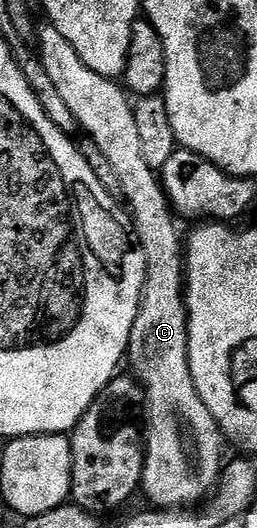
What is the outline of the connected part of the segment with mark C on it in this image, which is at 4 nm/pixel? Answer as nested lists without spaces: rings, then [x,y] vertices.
[[[48,23],[42,25],[42,29],[40,26],[35,33],[35,48],[41,58],[43,67],[47,67],[47,75],[55,82],[55,88],[59,91],[60,97],[67,103],[67,108],[75,115],[78,126],[85,133],[84,136],[88,140],[93,141],[95,147],[99,147],[99,151],[103,151],[103,155],[107,155],[107,159],[115,171],[115,176],[119,179],[119,187],[121,188],[120,196],[123,198],[124,204],[132,216],[133,231],[137,235],[137,242],[141,245],[141,250],[145,256],[145,282],[143,283],[143,291],[139,299],[139,311],[135,315],[135,323],[131,327],[129,348],[127,350],[127,365],[133,368],[131,370],[132,376],[136,378],[143,390],[143,417],[145,413],[145,425],[143,421],[145,466],[143,467],[139,489],[142,494],[145,492],[146,499],[153,504],[150,506],[157,509],[176,510],[182,507],[197,507],[212,494],[213,490],[217,487],[218,479],[221,478],[223,468],[223,460],[221,461],[221,441],[223,445],[223,434],[221,428],[217,426],[215,415],[211,415],[211,411],[207,411],[207,403],[203,403],[203,399],[195,387],[195,379],[191,375],[191,367],[189,366],[189,312],[185,306],[185,253],[183,252],[183,233],[181,237],[180,231],[177,230],[177,224],[179,224],[178,218],[173,212],[172,205],[169,204],[169,196],[165,194],[165,189],[161,185],[158,170],[156,168],[152,169],[149,166],[148,159],[145,158],[145,141],[141,138],[141,125],[137,122],[136,115],[133,114],[132,103],[129,102],[131,100],[130,94],[114,78],[104,77],[95,71],[91,71],[91,67],[87,67],[87,63],[83,63],[83,59],[79,59],[75,47],[71,47],[71,43],[67,43],[67,39],[63,39],[63,35],[59,35],[59,31],[53,25]]]

